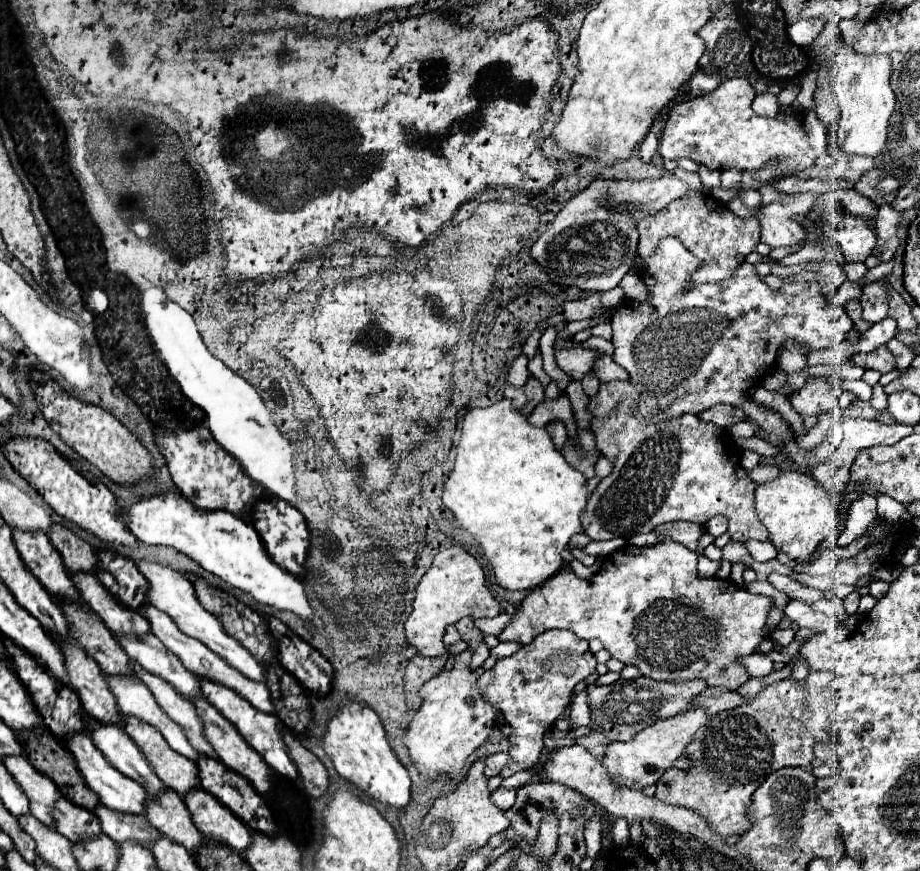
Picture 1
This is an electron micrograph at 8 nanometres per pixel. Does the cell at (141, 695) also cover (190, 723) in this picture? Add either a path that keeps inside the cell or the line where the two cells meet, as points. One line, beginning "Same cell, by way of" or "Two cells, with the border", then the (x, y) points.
Two cells, with the border (132, 675), (139, 678), (151, 690), (157, 704), (173, 722), (181, 726), (191, 746), (200, 754)

